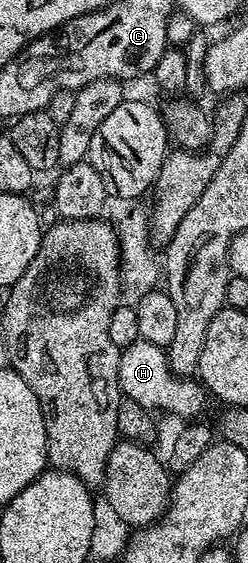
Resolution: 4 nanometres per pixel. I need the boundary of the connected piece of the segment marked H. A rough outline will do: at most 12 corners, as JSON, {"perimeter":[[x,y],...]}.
{"perimeter":[[165,348],[121,350],[121,394],[151,411],[199,418],[207,392],[173,373]]}

